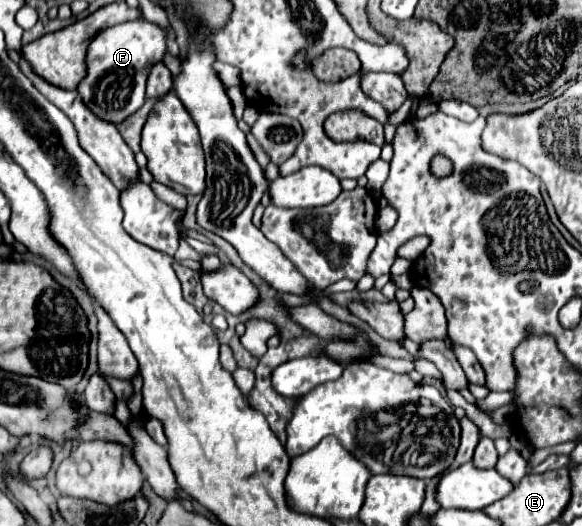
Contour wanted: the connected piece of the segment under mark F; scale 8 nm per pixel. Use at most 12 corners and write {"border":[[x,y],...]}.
{"border":[[125,21],[87,49],[77,85],[91,113],[123,123],[145,103],[161,27]]}

